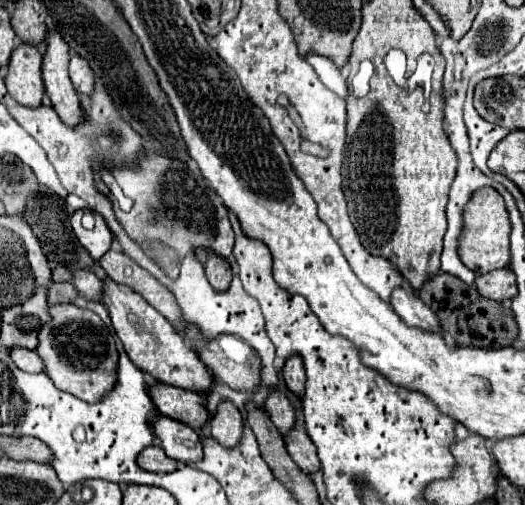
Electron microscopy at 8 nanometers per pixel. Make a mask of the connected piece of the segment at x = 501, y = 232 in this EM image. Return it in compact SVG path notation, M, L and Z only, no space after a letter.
M481 188L471 196L471 202L465 204L463 210L463 222L465 230L461 232L457 254L461 262L473 270L473 268L507 268L509 266L509 216L503 204L503 198L493 188Z

